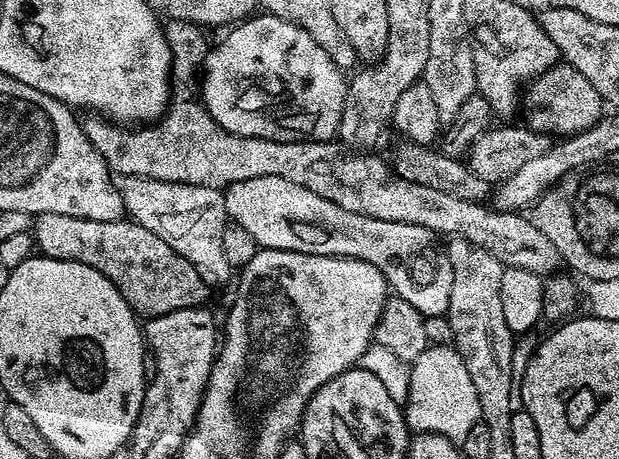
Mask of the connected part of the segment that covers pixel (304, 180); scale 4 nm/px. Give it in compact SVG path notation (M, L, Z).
M196 100L176 101L166 108L162 117L140 127L126 127L124 124L110 121L107 117L89 115L86 116L89 118L81 121L81 129L95 147L95 151L103 155L107 167L121 177L146 177L222 191L235 183L243 183L243 179L278 177L287 179L287 183L307 187L307 191L315 191L315 195L323 195L323 199L331 199L331 203L343 207L343 211L355 211L359 215L367 215L371 219L387 219L391 223L415 223L438 235L446 233L446 238L469 241L473 245L483 247L483 251L495 255L495 259L499 259L499 263L506 269L531 271L545 279L562 268L559 251L555 251L551 239L547 239L547 235L543 235L543 231L539 231L539 227L535 227L528 216L518 215L508 209L484 209L484 204L467 199L455 199L455 195L447 195L443 191L435 191L435 187L427 187L423 183L401 177L390 162L388 165L383 158L376 157L373 151L354 151L336 140L276 141L235 135L219 127L219 123L215 123L215 119L211 119L211 115L205 110L204 104Z

